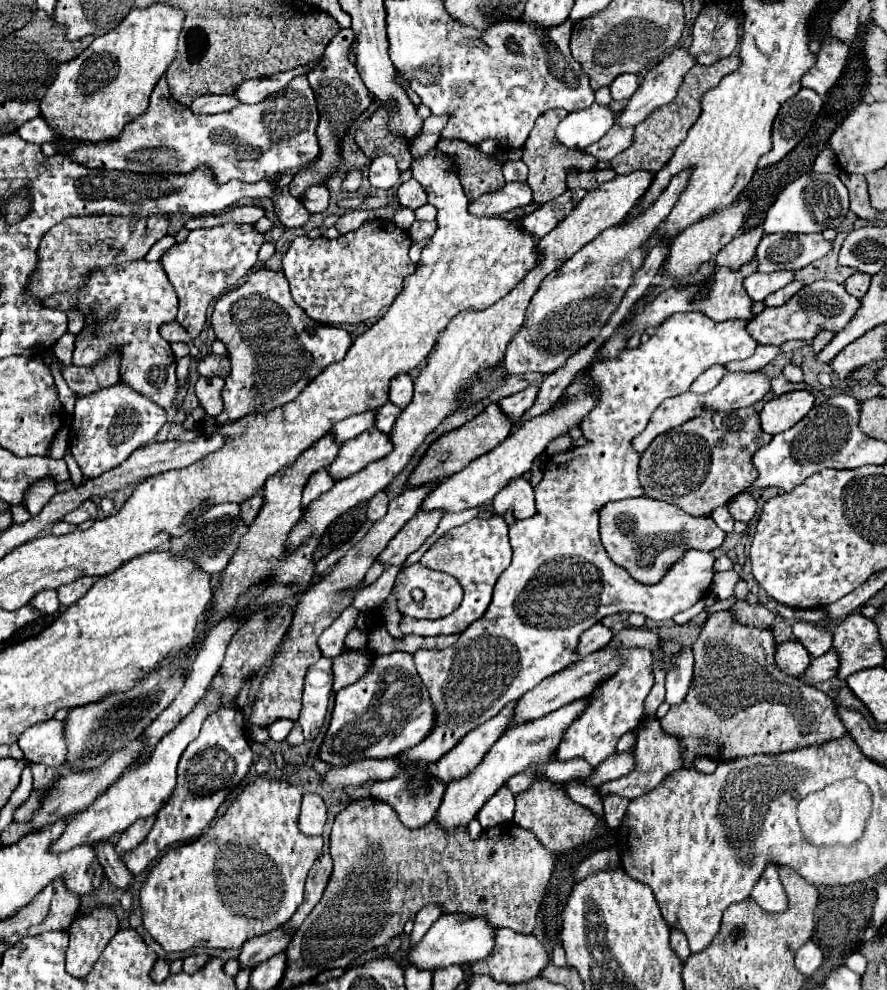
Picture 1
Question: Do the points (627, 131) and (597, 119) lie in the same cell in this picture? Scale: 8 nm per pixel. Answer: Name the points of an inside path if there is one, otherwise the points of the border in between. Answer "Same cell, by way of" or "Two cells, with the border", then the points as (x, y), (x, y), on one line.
Two cells, with the border (584, 149), (588, 148), (591, 144), (597, 142), (597, 140), (601, 140), (601, 138), (605, 136), (605, 134), (614, 125), (616, 125), (617, 122)

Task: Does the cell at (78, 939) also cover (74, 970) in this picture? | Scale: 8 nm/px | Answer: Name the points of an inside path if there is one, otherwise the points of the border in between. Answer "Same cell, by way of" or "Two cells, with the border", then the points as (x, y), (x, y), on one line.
Same cell, by way of (78, 961)

